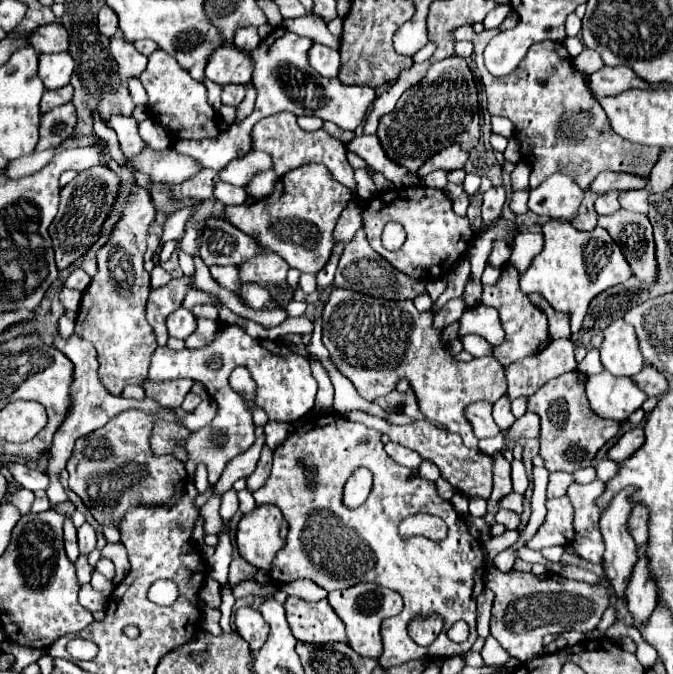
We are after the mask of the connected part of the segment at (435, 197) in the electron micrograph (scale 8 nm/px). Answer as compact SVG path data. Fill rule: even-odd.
M407 187L407 189L387 191L371 199L363 209L363 229L367 233L371 247L379 255L383 255L395 269L423 281L433 277L433 267L435 267L435 277L445 275L449 267L467 253L471 239L475 239L469 219L459 217L453 211L451 199L447 197L447 193L439 189L429 189L429 187ZM389 221L399 221L407 231L407 241L397 251L389 251L381 245L381 231Z

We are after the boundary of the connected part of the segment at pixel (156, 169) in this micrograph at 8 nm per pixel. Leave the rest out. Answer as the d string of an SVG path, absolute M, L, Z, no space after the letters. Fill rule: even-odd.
M149 147L143 149L141 155L137 155L133 161L129 161L135 169L141 173L147 173L153 183L183 183L191 177L195 177L201 171L201 165L187 157L177 153L173 147L165 151L153 151Z

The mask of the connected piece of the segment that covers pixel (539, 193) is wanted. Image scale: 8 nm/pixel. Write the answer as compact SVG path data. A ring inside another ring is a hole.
M555 173L537 189L531 189L529 209L551 219L571 221L583 201L583 189L567 175Z

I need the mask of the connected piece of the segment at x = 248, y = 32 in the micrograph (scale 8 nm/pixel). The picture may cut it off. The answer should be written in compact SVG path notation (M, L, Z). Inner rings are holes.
M253 25L241 27L241 29L237 29L237 33L235 33L235 45L237 45L239 49L251 51L251 49L257 47L259 41L261 41L261 37L257 35L257 27L253 27Z

